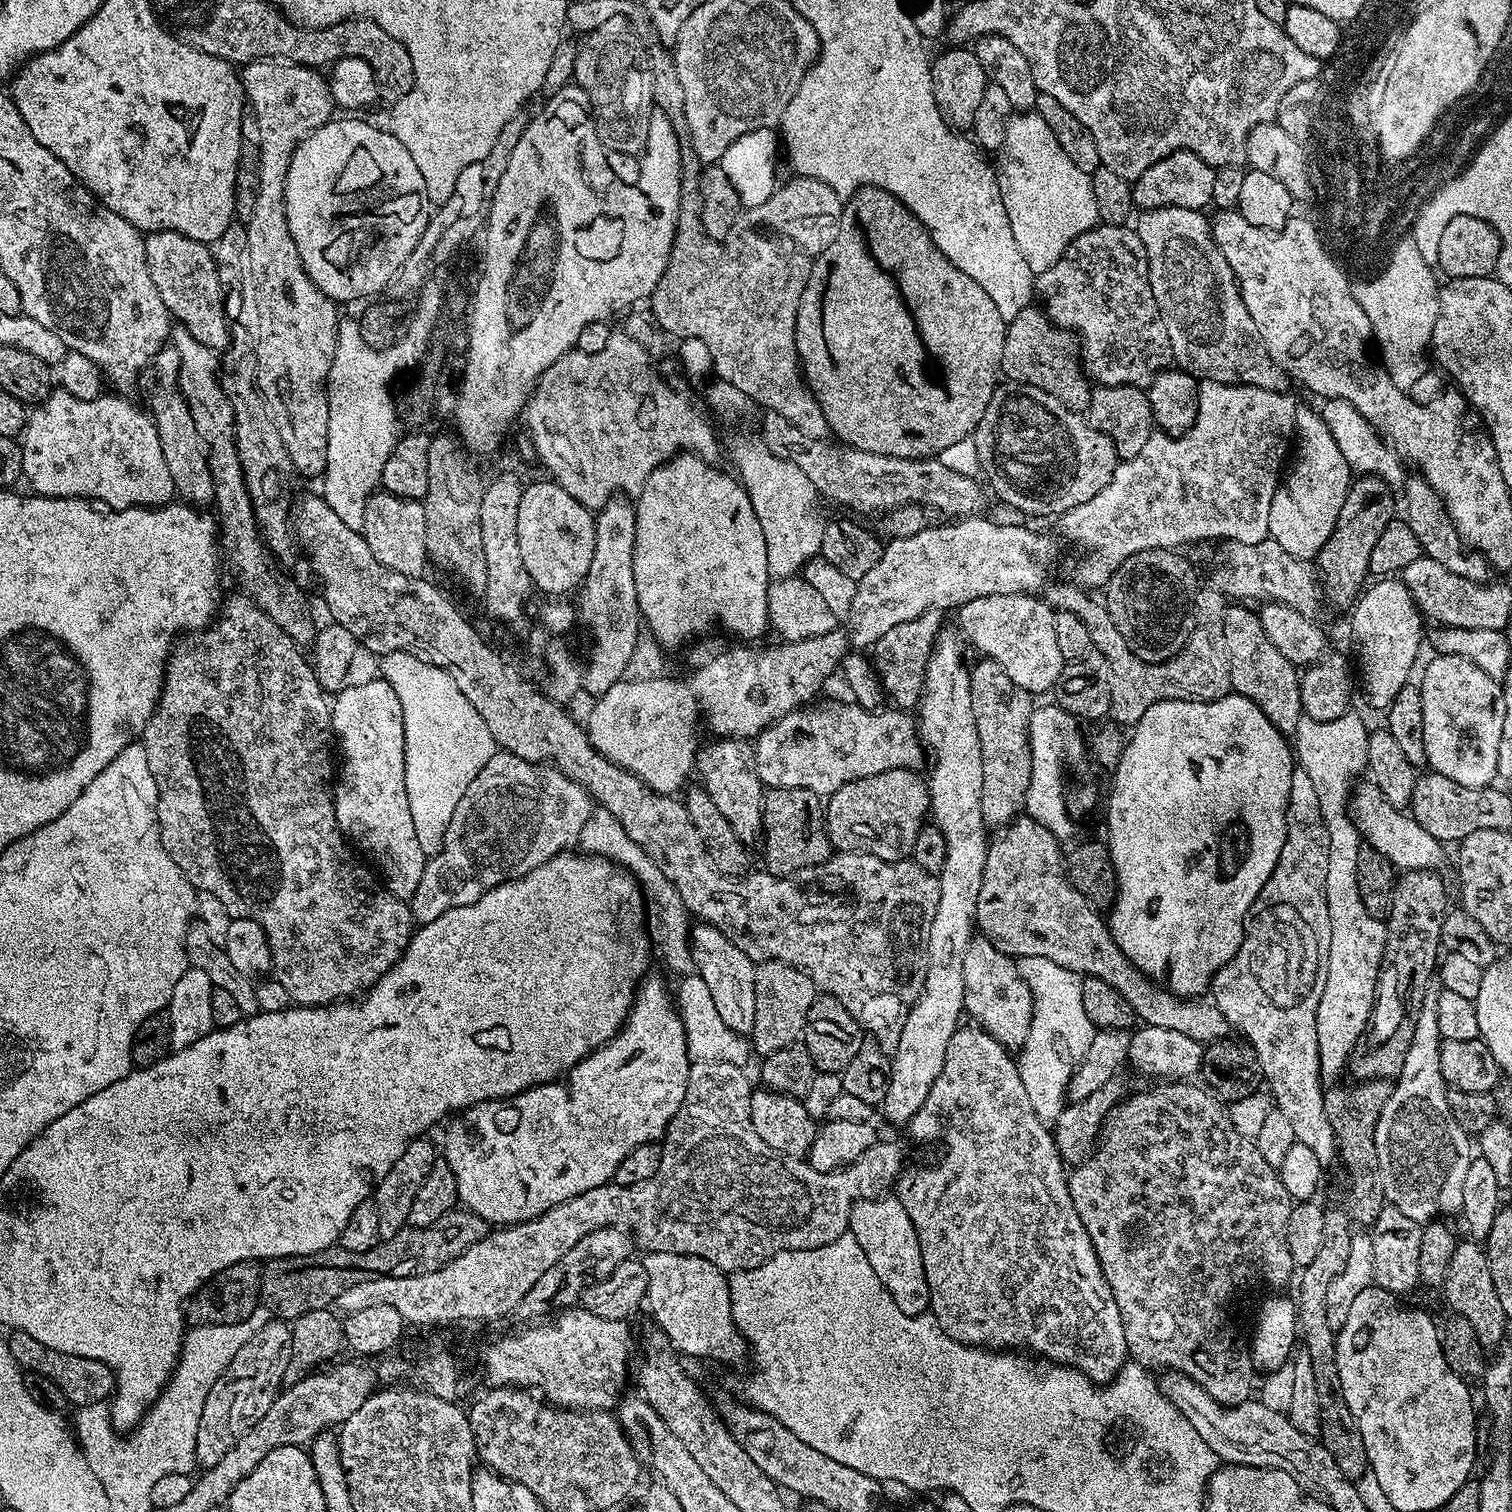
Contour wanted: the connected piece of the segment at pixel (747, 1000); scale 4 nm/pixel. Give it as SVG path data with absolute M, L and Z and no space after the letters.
M697 923L691 929L692 962L695 971L706 982L710 995L714 997L714 1006L730 1030L741 1034L751 1033L754 1026L754 986L756 985L756 964L722 930L712 924Z

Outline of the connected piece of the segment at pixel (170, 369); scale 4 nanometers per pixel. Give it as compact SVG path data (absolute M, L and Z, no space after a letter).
M165 346L158 349L152 356L152 361L140 370L138 392L144 395L143 407L150 413L154 426L158 430L158 442L162 442L162 455L166 457L166 466L170 470L170 478L174 478L176 496L181 501L193 506L204 506L207 500L209 503L213 499L212 475L210 474L206 449L200 439L198 430L194 426L194 418L190 418L188 404L180 393L180 387L178 386L179 369L180 363L178 362L178 350L176 348Z

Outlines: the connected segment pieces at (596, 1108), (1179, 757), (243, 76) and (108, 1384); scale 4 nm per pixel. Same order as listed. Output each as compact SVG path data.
M649 975L641 983L628 1020L621 1026L613 1040L578 1061L571 1070L564 1073L561 1079L551 1080L548 1084L539 1084L524 1092L519 1092L517 1096L510 1096L503 1100L487 1100L472 1108L465 1108L463 1112L451 1117L452 1125L449 1126L448 1133L444 1136L444 1148L442 1144L443 1159L448 1161L450 1170L454 1170L454 1182L459 1203L468 1211L478 1214L478 1218L482 1218L489 1226L511 1226L533 1220L541 1216L543 1212L549 1212L554 1206L574 1198L578 1194L586 1194L586 1190L594 1190L598 1186L609 1183L615 1177L618 1162L622 1162L622 1158L626 1158L626 1154L630 1154L630 1150L643 1144L655 1144L667 1132L668 1124L674 1118L674 1114L678 1114L678 1110L686 1098L693 1061L688 1059L686 1030L680 1017L680 1009L676 1007L673 993L658 977L651 976Z
M1229 694L1217 700L1163 700L1154 706L1150 706L1150 710L1146 710L1146 714L1142 714L1142 718L1134 725L1131 732L1127 737L1123 752L1120 753L1119 760L1114 765L1116 773L1112 776L1112 793L1108 796L1108 836L1106 835L1106 843L1112 859L1112 869L1116 872L1116 900L1112 903L1106 916L1108 929L1112 932L1114 942L1118 944L1118 950L1122 950L1122 954L1126 954L1130 963L1138 970L1142 970L1142 974L1149 976L1153 982L1163 982L1168 991L1176 996L1200 998L1209 991L1212 979L1216 977L1218 970L1226 967L1234 958L1234 954L1238 954L1238 946L1242 946L1242 938L1244 937L1244 920L1248 916L1250 906L1256 895L1262 890L1264 883L1270 878L1270 874L1274 874L1274 866L1278 866L1278 854L1282 854L1282 846L1286 846L1286 810L1290 798L1290 778L1294 771L1294 752L1289 741L1288 744L1284 741L1287 740L1285 733L1279 732L1274 726L1274 722L1270 722L1270 718L1266 718L1266 714L1262 714L1262 710L1258 710L1258 706L1254 706L1254 702L1250 702L1250 698L1235 694Z
M254 60L251 64L243 65L240 72L240 82L244 85L244 95L246 97L247 107L250 109L250 116L256 119L256 140L258 143L258 151L260 154L260 165L258 166L258 190L257 202L254 206L253 217L250 218L246 225L249 236L250 258L248 259L248 272L244 280L244 291L240 302L240 310L238 319L244 323L244 328L248 331L247 339L254 346L254 354L256 355L256 387L260 389L260 394L264 398L264 403L268 405L268 413L274 418L274 422L278 426L278 434L282 434L282 442L286 446L286 450L292 459L292 467L297 473L300 472L304 476L319 477L327 466L327 390L325 384L330 370L331 360L334 358L336 331L339 328L341 317L336 314L338 308L337 301L332 300L326 294L322 294L322 290L318 290L318 286L314 286L314 282L304 273L302 262L298 258L298 246L294 246L294 238L290 238L290 230L286 226L286 210L284 209L284 183L286 182L286 170L288 163L292 157L292 151L296 149L296 145L301 140L305 140L315 128L321 128L323 124L327 124L334 116L334 105L332 97L328 90L328 81L315 68L304 68L301 64L290 64L287 62L277 62L274 60Z
M19 1330L9 1331L6 1339L10 1346L10 1354L14 1354L21 1369L50 1378L50 1382L54 1382L62 1390L69 1405L81 1408L91 1404L103 1404L113 1395L116 1378L112 1375L110 1366L94 1358L78 1358L78 1354L62 1354L58 1350L50 1350L50 1346L42 1346L38 1338L30 1338L30 1334Z

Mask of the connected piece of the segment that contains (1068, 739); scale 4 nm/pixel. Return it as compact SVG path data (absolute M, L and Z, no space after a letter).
M1057 704L1035 707L1028 727L1028 737L1031 738L1031 776L1024 812L1060 840L1066 840L1074 832L1075 821L1066 806L1066 785L1060 770L1064 764L1080 761L1084 756L1084 748L1086 752L1086 742L1083 742L1078 727L1076 717Z

